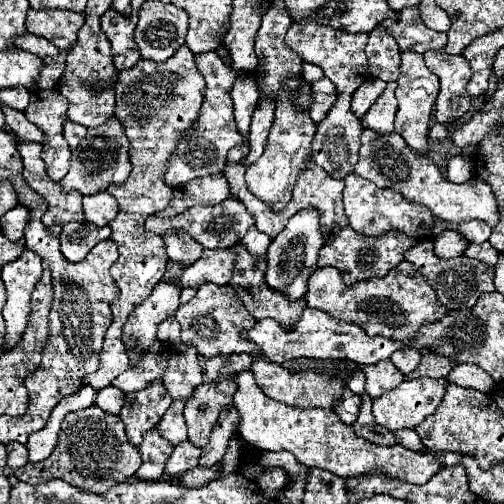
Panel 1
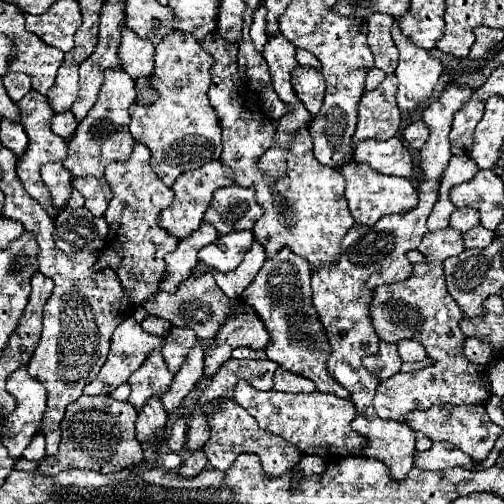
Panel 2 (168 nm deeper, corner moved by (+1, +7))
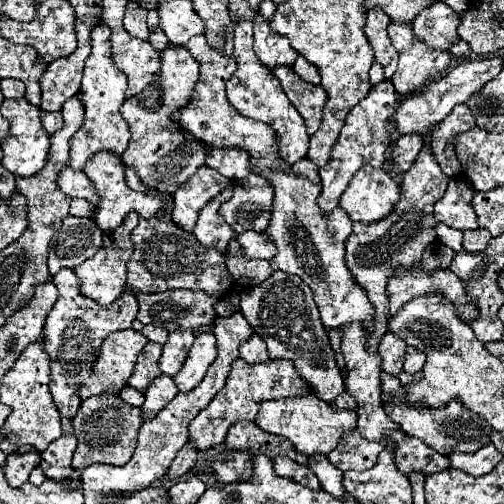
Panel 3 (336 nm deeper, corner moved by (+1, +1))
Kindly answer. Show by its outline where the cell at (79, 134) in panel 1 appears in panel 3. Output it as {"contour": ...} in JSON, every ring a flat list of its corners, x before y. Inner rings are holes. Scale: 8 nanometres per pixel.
{"contour":[[42,111,42,123,44,123,44,129,52,135,56,131,60,131,64,127,64,119,60,113,44,113]]}

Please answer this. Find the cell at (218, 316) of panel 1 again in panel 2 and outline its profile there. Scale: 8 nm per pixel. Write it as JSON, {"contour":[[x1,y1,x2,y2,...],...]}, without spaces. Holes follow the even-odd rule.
{"contour":[[204,273,198,277,190,275,186,281,182,281,182,285,178,285,178,289,174,293,156,293,154,297,148,297,140,305,146,309,148,315,166,319,174,327,192,329,200,341,210,341,216,337,220,325,234,313,236,301,228,299,222,293,222,289,216,285,212,273]]}

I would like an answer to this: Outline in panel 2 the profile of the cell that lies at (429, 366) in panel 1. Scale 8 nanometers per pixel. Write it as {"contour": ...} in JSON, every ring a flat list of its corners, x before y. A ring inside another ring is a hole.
{"contour":[[466,339,464,343,464,353,468,357,468,361,472,363,478,363,478,365,486,365,494,359,494,353,490,349,490,343,488,341,482,341,482,339]]}

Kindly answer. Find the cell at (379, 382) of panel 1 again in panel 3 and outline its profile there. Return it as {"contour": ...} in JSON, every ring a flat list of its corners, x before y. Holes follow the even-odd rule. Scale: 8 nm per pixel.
{"contour":[[386,333,380,341,378,351,382,357,382,371,388,375,398,375,402,371,402,363,406,355,406,343,400,337]]}

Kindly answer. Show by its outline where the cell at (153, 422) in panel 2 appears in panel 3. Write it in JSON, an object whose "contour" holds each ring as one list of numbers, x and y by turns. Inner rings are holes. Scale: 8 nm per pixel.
{"contour":[[160,375,148,389,146,389,146,401,142,405,142,419,150,421,158,415,160,409,164,409,174,397,178,395,178,387,174,385,172,377]]}

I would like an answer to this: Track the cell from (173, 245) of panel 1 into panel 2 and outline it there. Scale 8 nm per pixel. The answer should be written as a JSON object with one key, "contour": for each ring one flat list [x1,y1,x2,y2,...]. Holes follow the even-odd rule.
{"contour":[[210,161,206,163,202,169,196,169,196,171,188,171,188,173,182,173,176,183,174,183,174,203,162,211,160,215,160,225,172,233,174,237,178,239,184,239,188,237,194,229,198,229,198,225,202,223,202,217,204,217,204,211,208,209,210,201,212,201,212,195,216,189,220,187,228,187,230,183,234,183,234,177,230,177,230,169,226,169,226,165,222,165,222,161]]}

